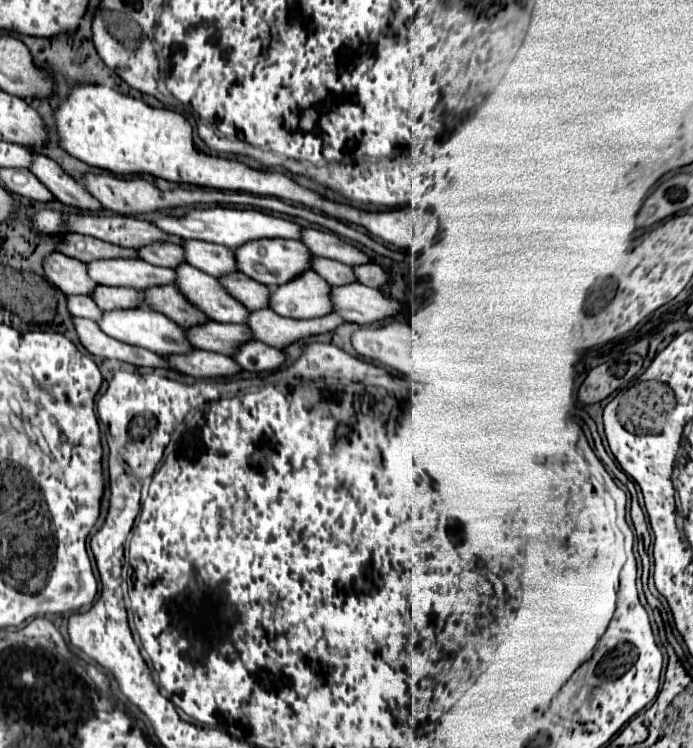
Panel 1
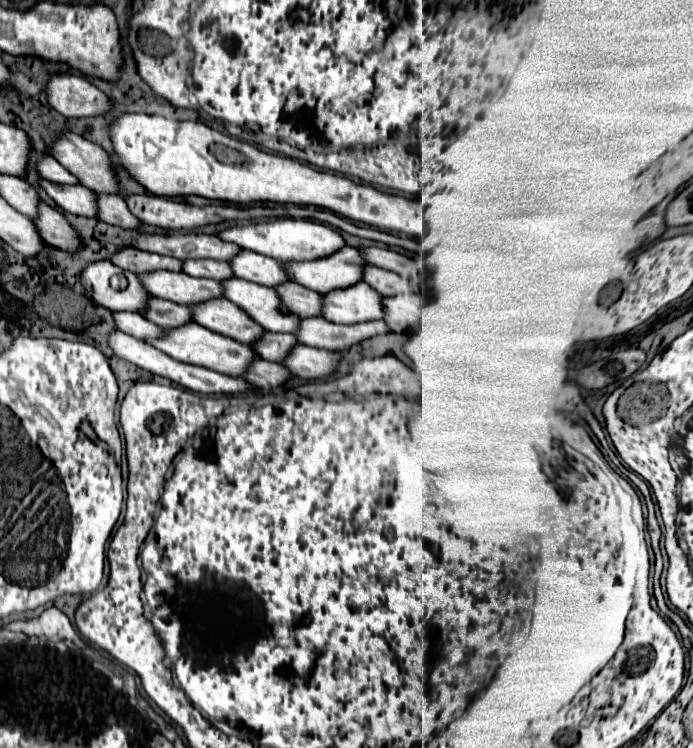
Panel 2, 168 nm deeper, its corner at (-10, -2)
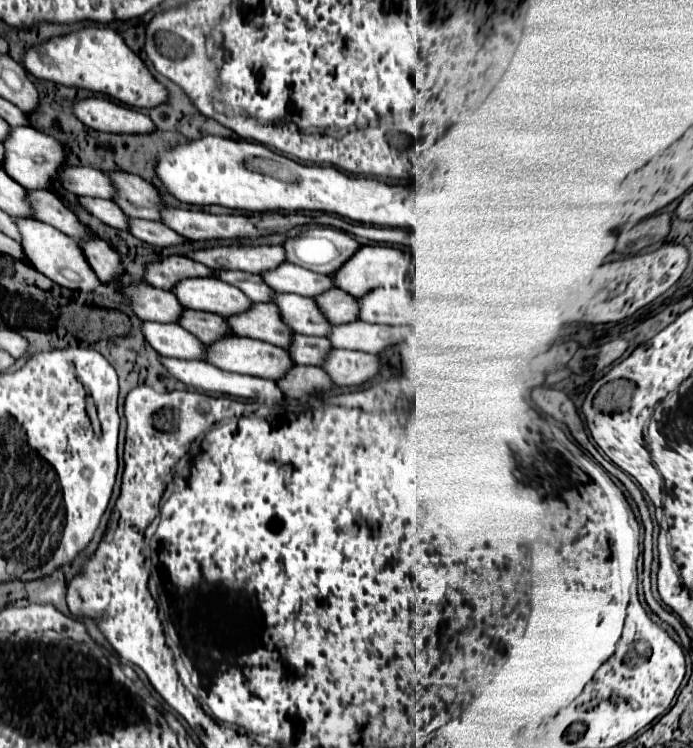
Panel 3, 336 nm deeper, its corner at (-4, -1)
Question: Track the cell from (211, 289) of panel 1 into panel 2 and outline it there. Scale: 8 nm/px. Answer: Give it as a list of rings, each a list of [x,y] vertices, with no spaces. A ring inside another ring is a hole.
[[[232,278],[224,280],[224,298],[238,304],[246,310],[262,328],[268,332],[290,332],[294,334],[300,328],[300,316],[288,312],[274,288],[260,286],[248,280]]]

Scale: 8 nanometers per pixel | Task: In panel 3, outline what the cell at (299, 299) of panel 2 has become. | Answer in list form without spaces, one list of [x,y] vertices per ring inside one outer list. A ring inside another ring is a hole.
[[[328,289],[316,297],[312,297],[318,309],[322,309],[324,317],[332,323],[348,323],[358,319],[358,305],[354,303],[356,297],[338,291],[338,289]]]

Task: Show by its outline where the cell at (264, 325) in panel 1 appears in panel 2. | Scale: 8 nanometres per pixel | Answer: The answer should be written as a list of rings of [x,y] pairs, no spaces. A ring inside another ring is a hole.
[[[304,318],[296,338],[306,346],[326,348],[326,350],[346,350],[360,344],[366,338],[392,332],[386,322],[360,322],[360,324],[334,324],[324,318]]]

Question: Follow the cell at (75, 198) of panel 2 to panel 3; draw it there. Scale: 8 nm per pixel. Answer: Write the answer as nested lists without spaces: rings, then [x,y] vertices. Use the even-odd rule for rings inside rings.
[[[78,197],[78,203],[96,219],[102,223],[114,227],[114,229],[126,229],[126,215],[116,207],[114,201],[100,199],[100,197]]]

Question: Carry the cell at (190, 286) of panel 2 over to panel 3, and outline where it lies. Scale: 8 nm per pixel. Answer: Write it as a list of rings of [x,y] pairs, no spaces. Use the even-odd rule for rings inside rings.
[[[214,277],[182,279],[170,291],[184,307],[218,315],[242,313],[252,303],[238,287]]]

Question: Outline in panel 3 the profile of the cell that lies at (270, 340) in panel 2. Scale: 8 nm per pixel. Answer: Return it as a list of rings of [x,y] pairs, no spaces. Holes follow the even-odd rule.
[[[294,335],[290,347],[286,349],[288,355],[296,365],[320,365],[322,355],[328,353],[330,343],[324,337],[306,337],[306,335]]]

